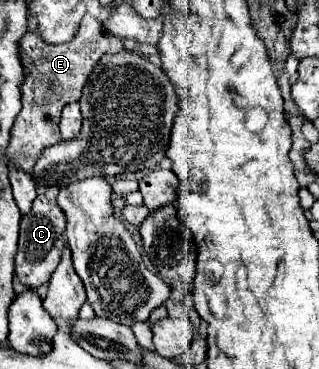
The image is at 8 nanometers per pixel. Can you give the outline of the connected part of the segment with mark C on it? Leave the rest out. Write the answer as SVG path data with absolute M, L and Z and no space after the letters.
M42 194L32 202L32 210L26 216L22 216L20 242L16 254L16 276L24 286L36 290L42 284L46 284L48 278L52 276L54 268L60 262L60 250L64 248L64 238L62 238L64 226L66 226L66 218L58 208L58 204L48 202L46 196Z

